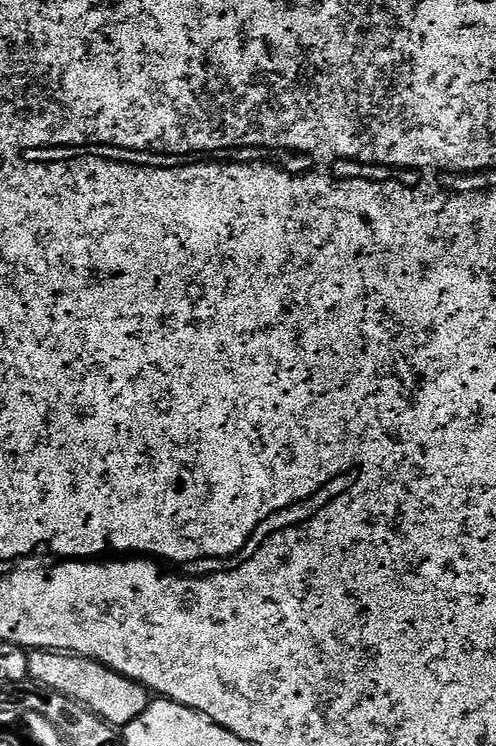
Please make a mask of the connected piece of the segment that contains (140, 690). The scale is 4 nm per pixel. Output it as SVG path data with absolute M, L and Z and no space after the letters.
M34 648L28 654L28 674L31 683L41 684L66 699L72 700L81 708L88 708L98 718L105 720L117 730L122 730L150 703L150 693L138 682L118 674L118 670L110 670L102 662L94 658L79 656L73 652L55 652L53 648Z

